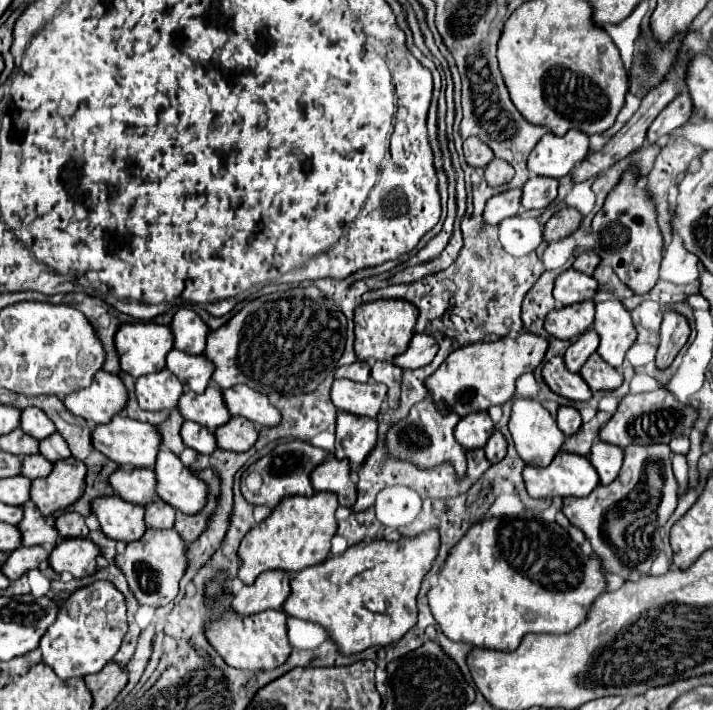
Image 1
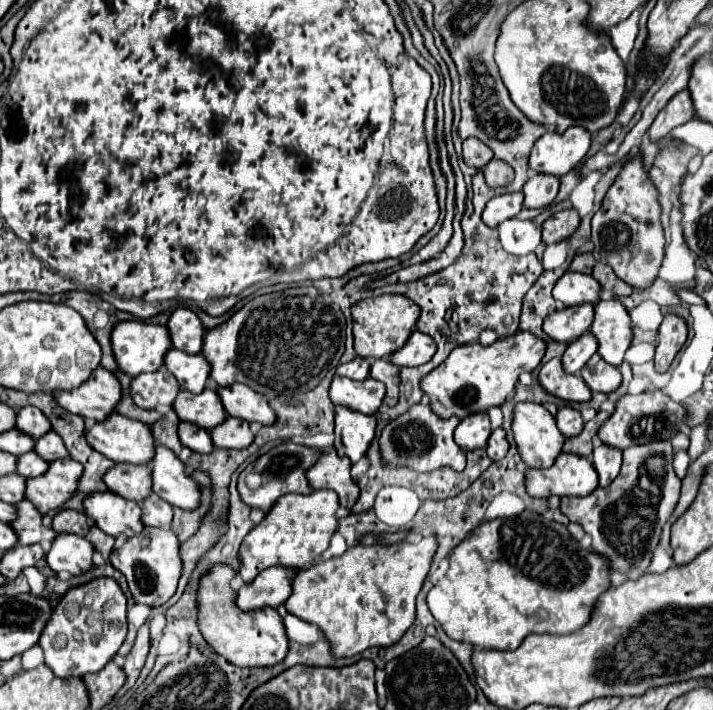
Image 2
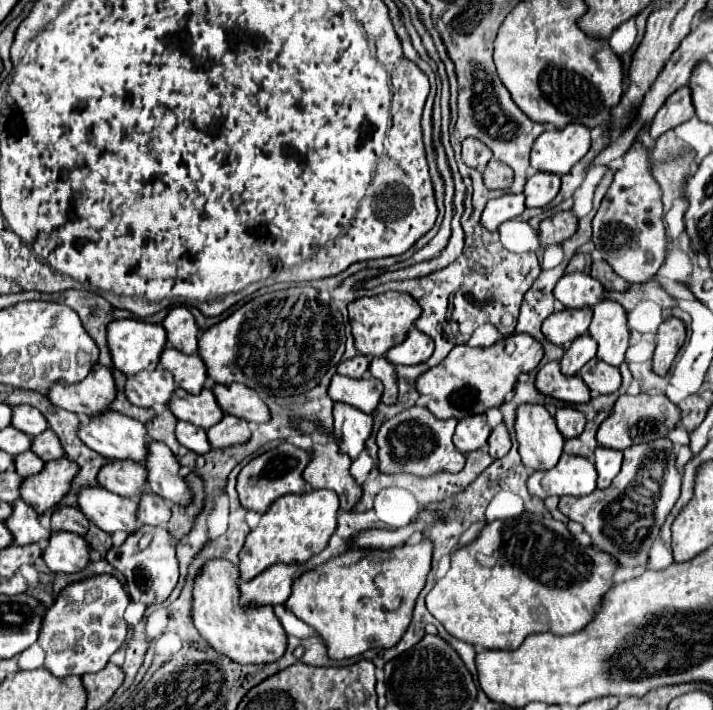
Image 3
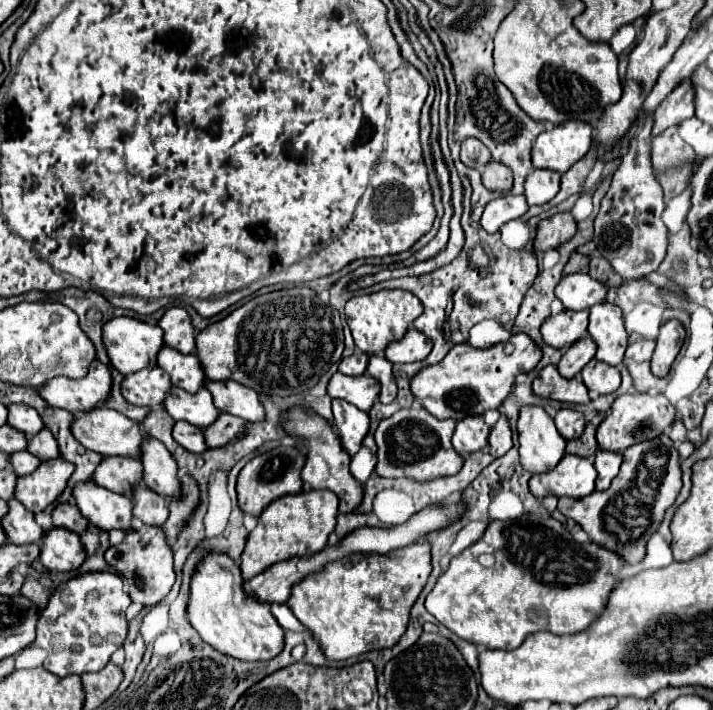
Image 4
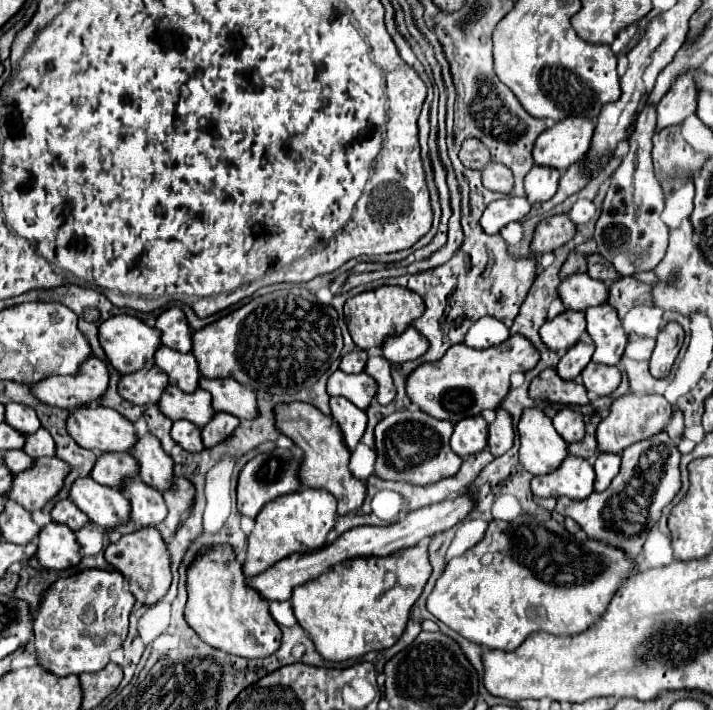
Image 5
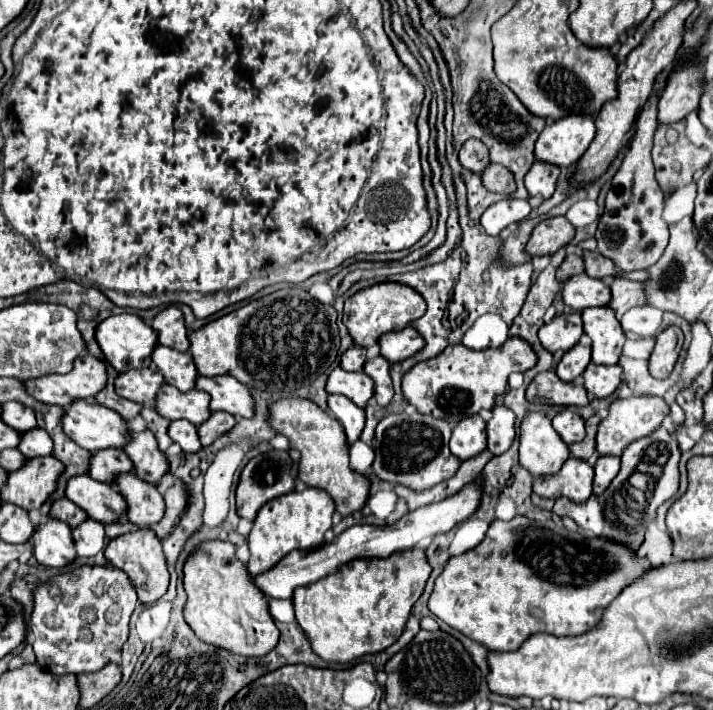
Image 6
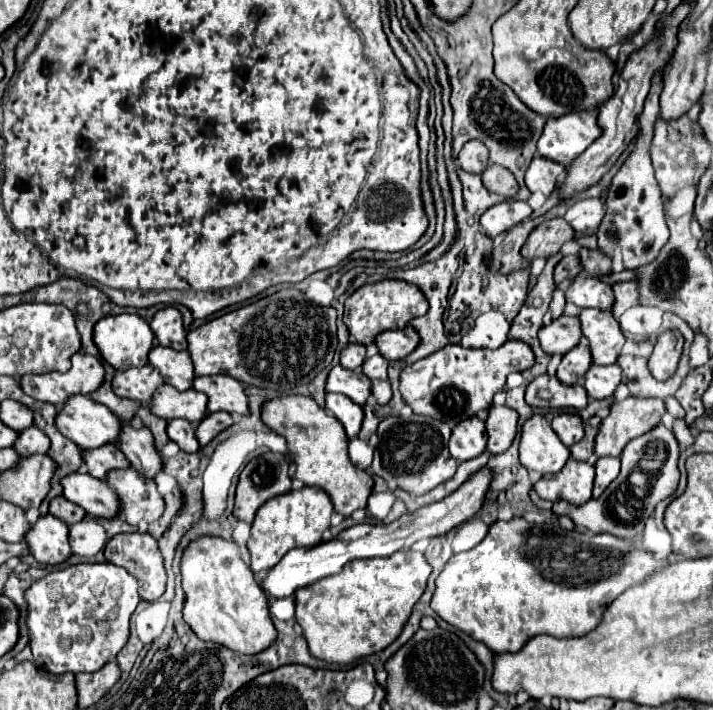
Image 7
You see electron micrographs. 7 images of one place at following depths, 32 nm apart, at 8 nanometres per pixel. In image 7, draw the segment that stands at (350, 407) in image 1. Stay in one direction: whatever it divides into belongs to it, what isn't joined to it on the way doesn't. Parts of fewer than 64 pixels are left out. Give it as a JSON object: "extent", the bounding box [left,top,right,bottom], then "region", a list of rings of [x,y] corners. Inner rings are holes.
{"extent":[326,364,370,406],"region":[[[338,364],[328,374],[326,392],[344,394],[352,402],[356,402],[358,406],[364,406],[370,396],[370,378],[366,378],[360,368],[352,372],[352,370],[346,370]]]}

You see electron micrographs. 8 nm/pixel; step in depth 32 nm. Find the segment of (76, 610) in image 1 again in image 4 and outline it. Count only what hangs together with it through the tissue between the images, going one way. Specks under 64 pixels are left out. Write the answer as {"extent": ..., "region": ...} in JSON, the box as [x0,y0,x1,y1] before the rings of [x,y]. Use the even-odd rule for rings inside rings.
{"extent":[36,572,132,676],"region":[[[92,572],[58,586],[38,620],[36,644],[46,650],[44,668],[56,676],[100,672],[128,634],[126,608],[132,604],[124,582],[112,572]]]}

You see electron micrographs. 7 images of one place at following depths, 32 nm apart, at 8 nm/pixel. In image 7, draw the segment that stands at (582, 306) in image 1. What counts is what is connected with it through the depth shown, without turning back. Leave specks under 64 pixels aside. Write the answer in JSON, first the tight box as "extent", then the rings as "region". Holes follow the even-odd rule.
{"extent":[538,316,582,354],"region":[[[560,316],[552,320],[548,326],[542,326],[538,332],[538,340],[542,350],[548,354],[566,354],[570,352],[578,340],[582,338],[578,316]]]}

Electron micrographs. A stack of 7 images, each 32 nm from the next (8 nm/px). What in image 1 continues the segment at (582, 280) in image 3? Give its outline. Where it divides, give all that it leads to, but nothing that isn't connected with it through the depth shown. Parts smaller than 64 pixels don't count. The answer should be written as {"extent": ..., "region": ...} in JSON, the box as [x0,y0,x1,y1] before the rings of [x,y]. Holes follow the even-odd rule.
{"extent":[554,268,598,306],"region":[[[568,268],[554,282],[554,298],[564,306],[578,304],[584,300],[592,300],[596,296],[596,286],[598,284],[592,276]]]}

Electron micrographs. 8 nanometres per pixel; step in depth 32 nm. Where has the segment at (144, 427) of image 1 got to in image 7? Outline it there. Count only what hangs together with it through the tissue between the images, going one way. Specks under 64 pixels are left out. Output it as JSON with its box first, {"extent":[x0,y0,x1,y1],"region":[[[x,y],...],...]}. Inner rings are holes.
{"extent":[56,396,122,450],"region":[[[72,396],[70,402],[60,408],[56,426],[84,450],[106,446],[106,442],[118,444],[122,432],[122,420],[88,396]]]}

